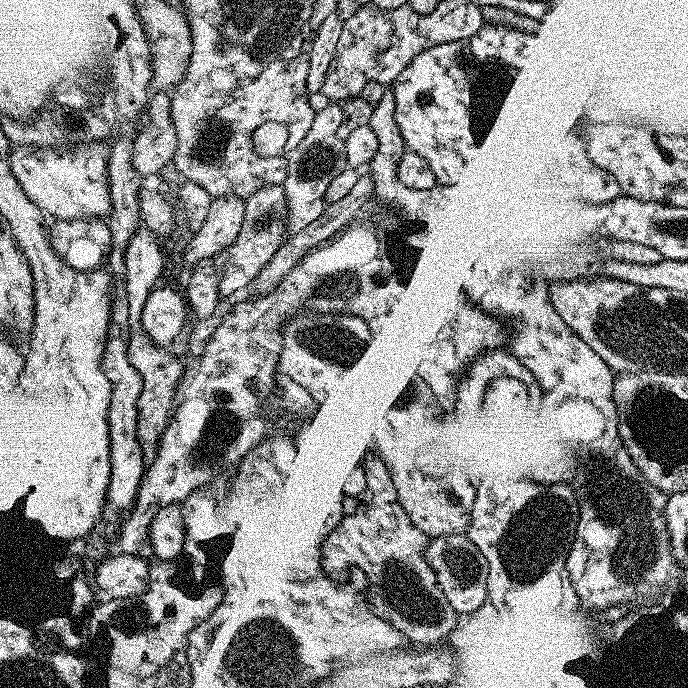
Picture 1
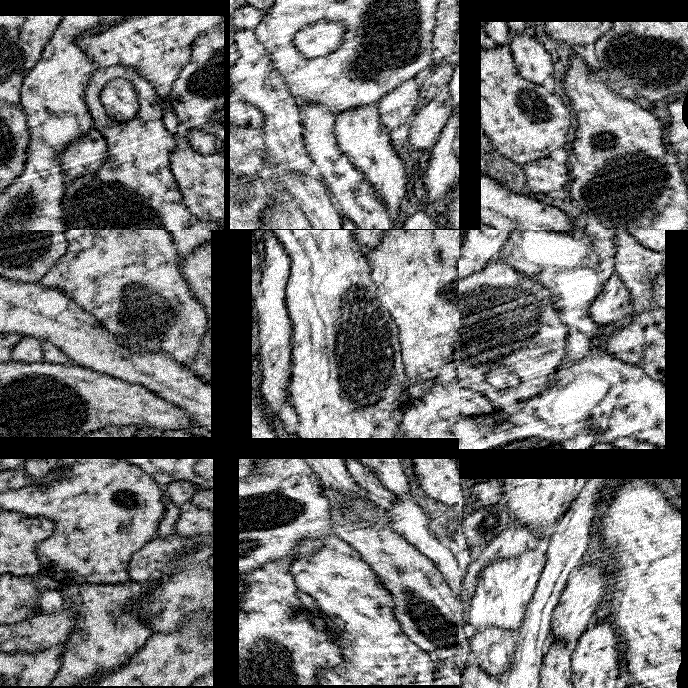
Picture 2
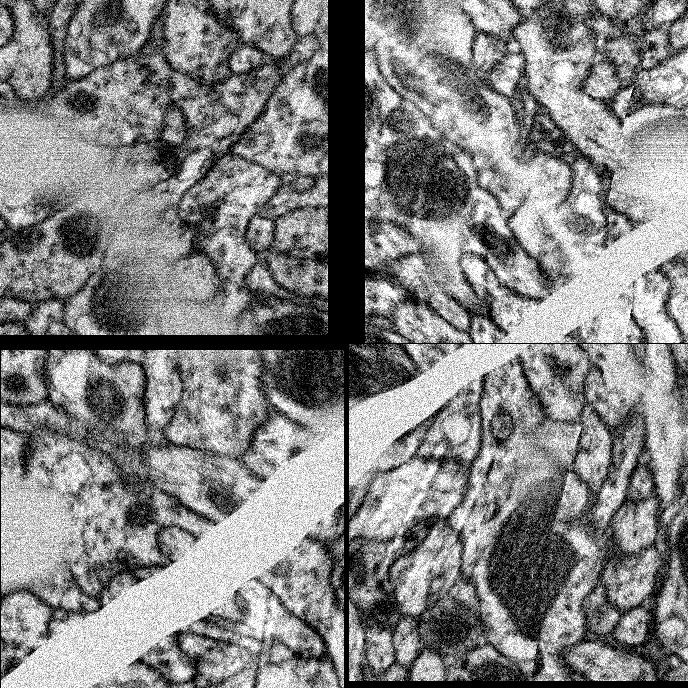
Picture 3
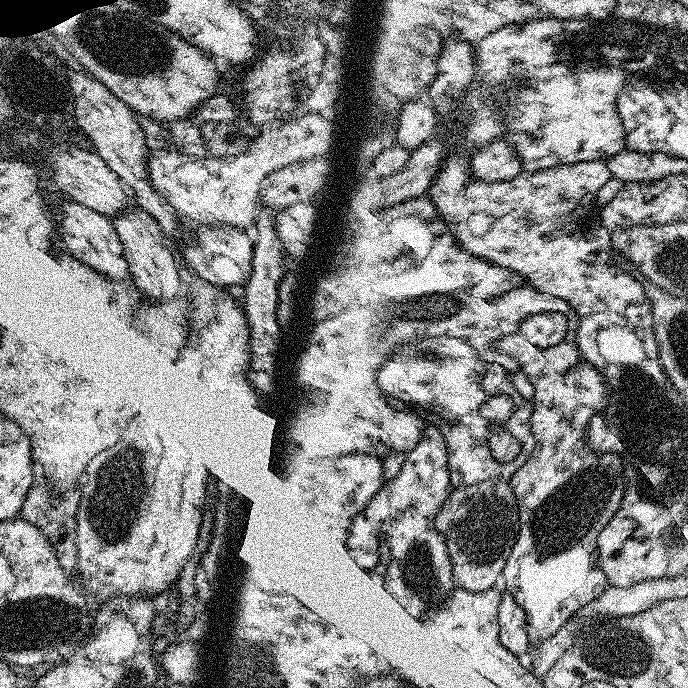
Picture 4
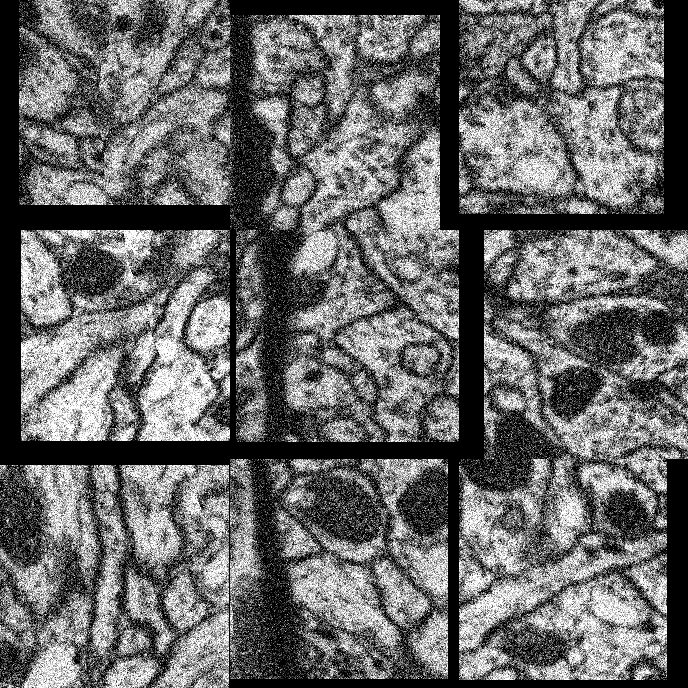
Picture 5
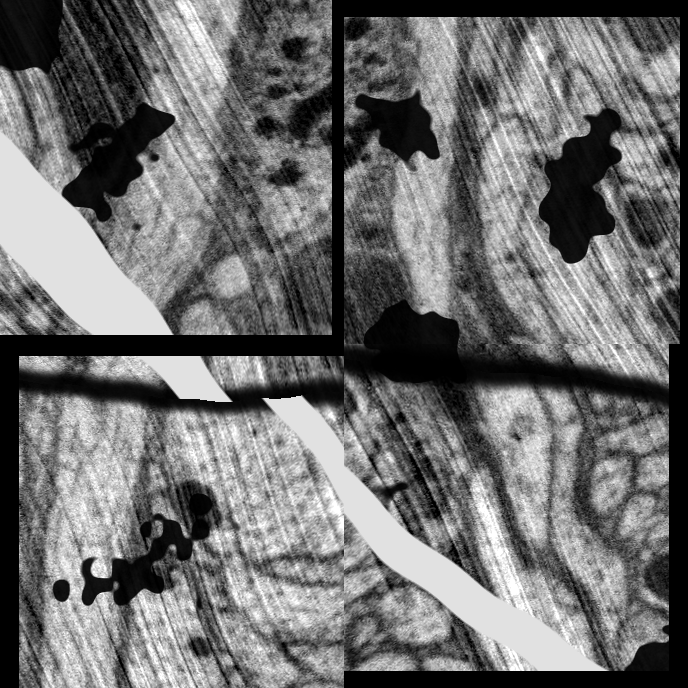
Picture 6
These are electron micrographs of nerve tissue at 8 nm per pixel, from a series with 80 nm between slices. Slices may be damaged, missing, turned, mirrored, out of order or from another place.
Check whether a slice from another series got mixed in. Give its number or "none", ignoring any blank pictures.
6

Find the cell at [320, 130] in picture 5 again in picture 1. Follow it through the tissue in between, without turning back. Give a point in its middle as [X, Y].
[356, 114]

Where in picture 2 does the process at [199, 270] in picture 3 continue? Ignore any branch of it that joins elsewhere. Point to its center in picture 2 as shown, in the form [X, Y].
[84, 156]

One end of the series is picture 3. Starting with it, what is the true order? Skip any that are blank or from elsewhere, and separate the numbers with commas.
3, 5, 4, 1, 2

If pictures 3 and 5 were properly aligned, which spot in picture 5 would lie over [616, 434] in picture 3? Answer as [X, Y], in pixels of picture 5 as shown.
[161, 599]

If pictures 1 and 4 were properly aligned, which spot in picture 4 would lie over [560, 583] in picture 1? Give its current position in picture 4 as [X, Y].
[586, 562]

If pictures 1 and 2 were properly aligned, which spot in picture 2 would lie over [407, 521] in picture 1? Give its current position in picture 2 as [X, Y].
[246, 613]

